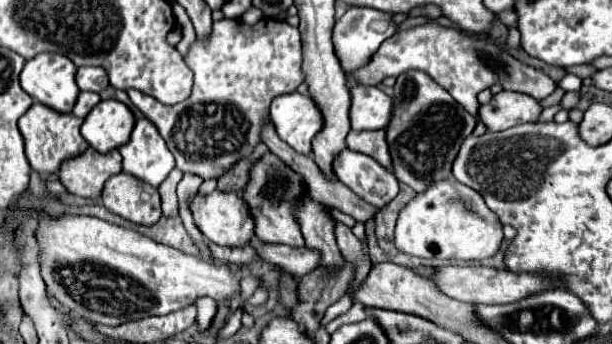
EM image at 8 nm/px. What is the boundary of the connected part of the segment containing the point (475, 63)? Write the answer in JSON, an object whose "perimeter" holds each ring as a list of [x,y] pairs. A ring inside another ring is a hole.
{"perimeter":[[[425,23],[413,29],[395,33],[385,43],[381,43],[379,51],[373,55],[373,59],[365,67],[353,73],[353,79],[359,85],[379,85],[385,77],[399,77],[401,73],[409,69],[429,73],[429,77],[437,85],[447,89],[447,93],[457,103],[461,103],[471,115],[477,115],[477,109],[479,109],[477,93],[491,85],[501,85],[503,89],[531,95],[537,101],[549,97],[557,89],[553,79],[549,79],[543,71],[537,71],[533,67],[519,63],[491,37],[467,35],[455,29],[441,27],[437,23]]]}

